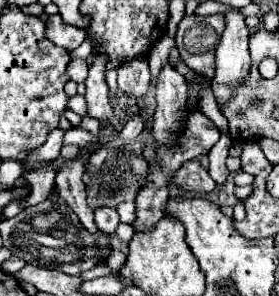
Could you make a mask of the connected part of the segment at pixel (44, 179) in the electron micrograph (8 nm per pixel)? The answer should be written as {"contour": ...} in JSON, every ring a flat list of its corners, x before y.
{"contour":[[51,163,37,170,27,172,25,178,28,180,32,189,25,200,25,205,23,205,24,209,46,200,56,185,56,173]]}

